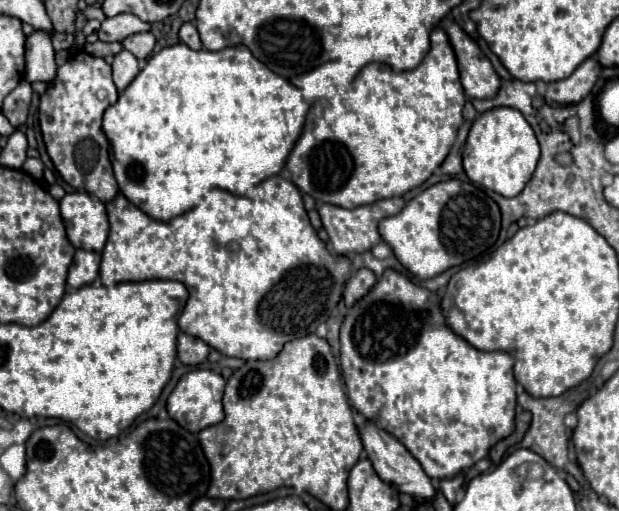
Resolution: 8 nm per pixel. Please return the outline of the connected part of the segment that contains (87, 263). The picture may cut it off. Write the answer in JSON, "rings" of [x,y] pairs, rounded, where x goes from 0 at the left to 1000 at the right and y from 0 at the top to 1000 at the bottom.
{"rings":[[[123,489],[120,509],[110,524],[107,556],[113,564],[129,564],[136,556],[149,556],[158,540],[158,517],[162,517],[162,497],[158,493]]]}

